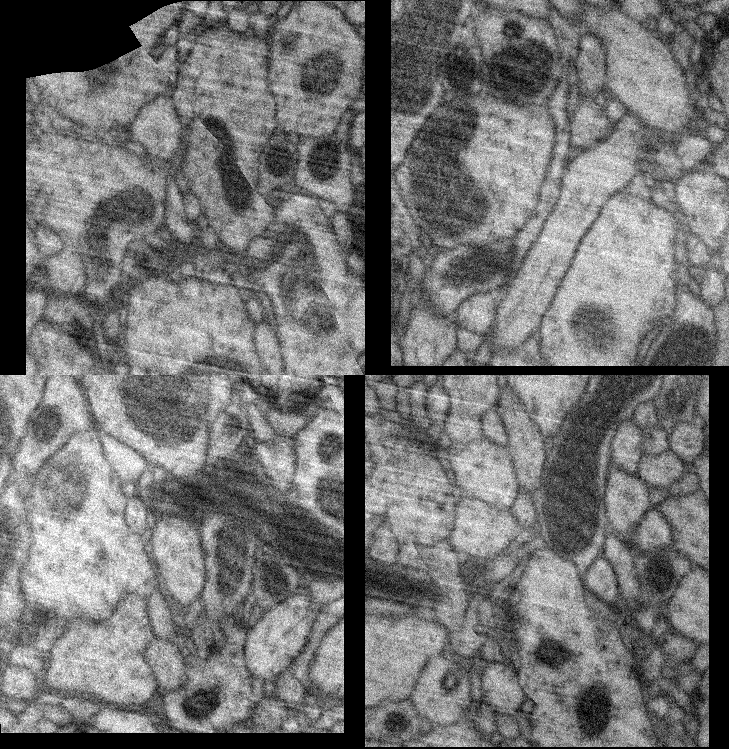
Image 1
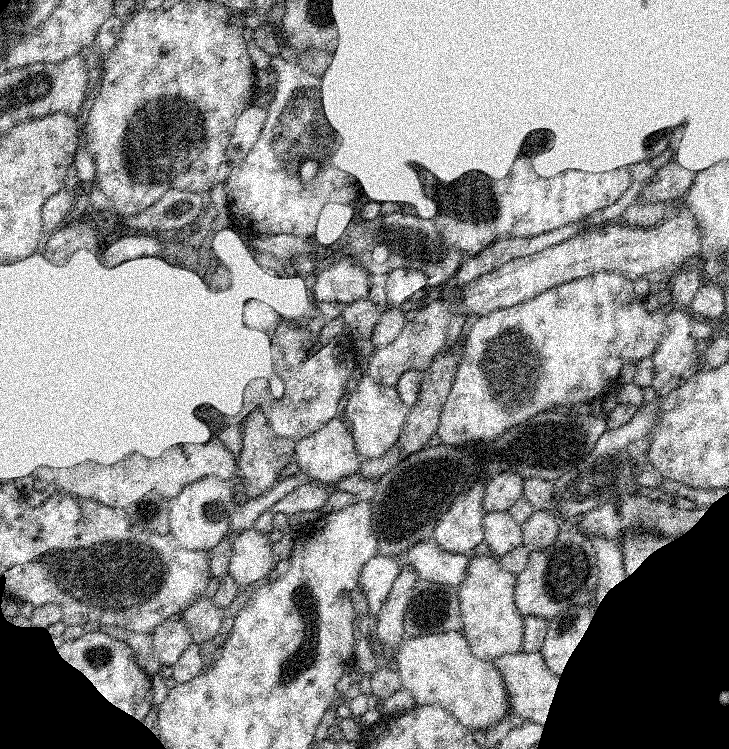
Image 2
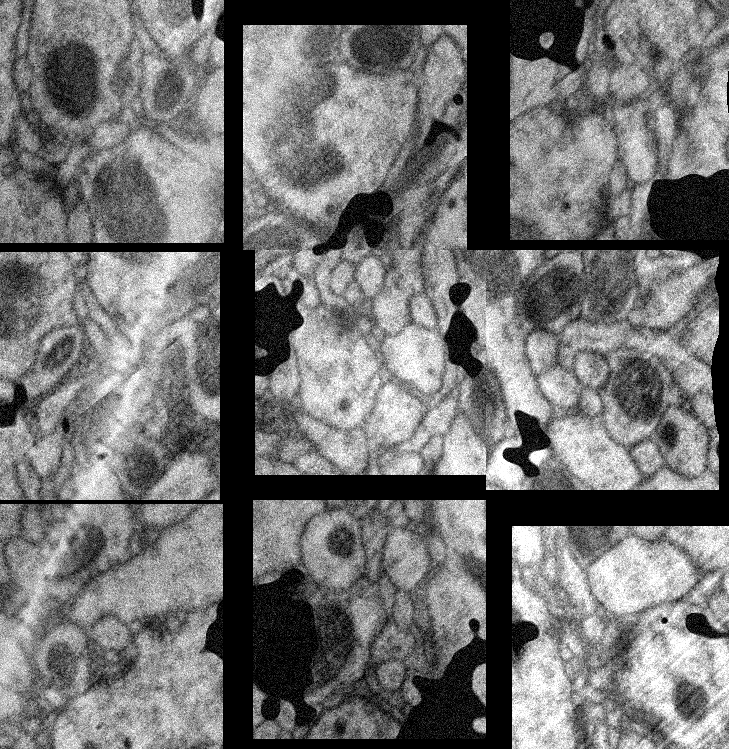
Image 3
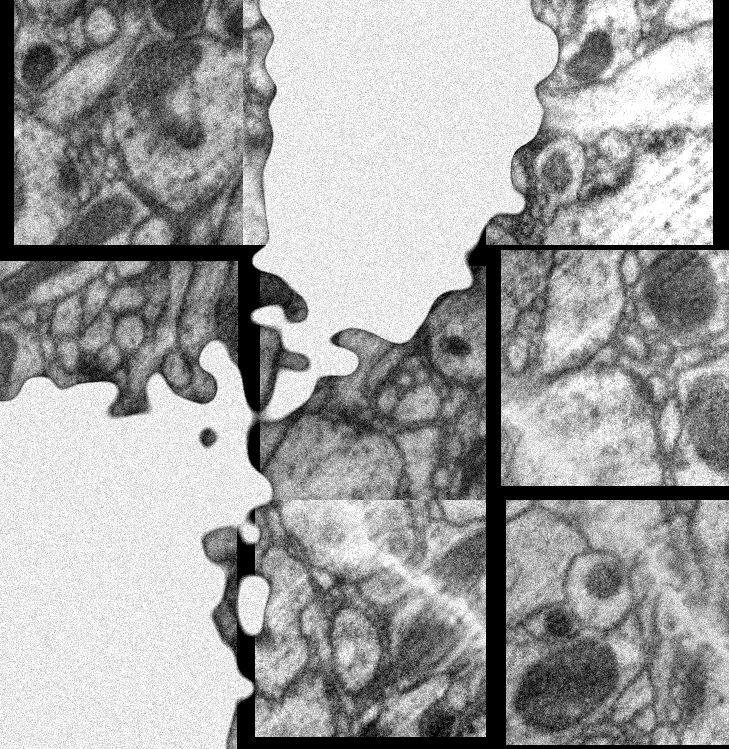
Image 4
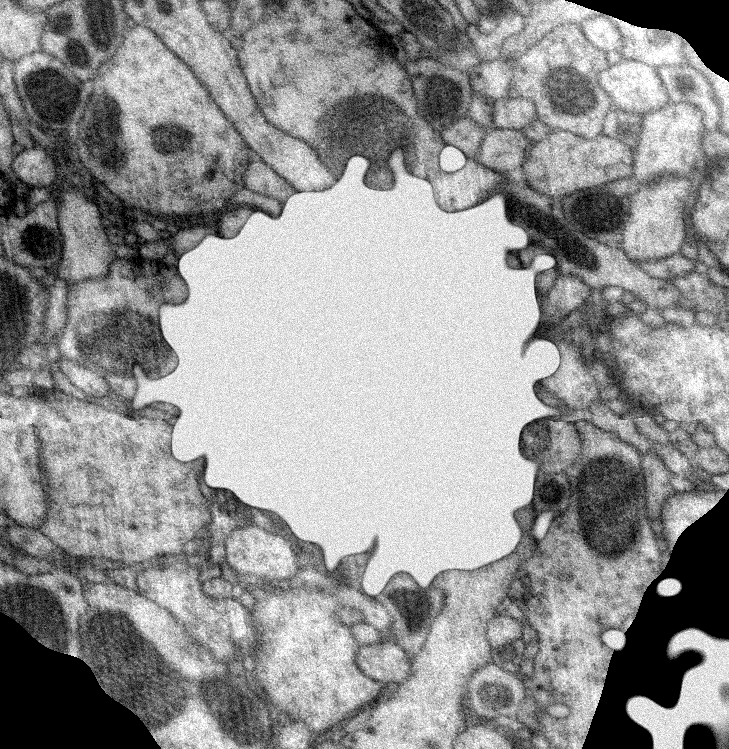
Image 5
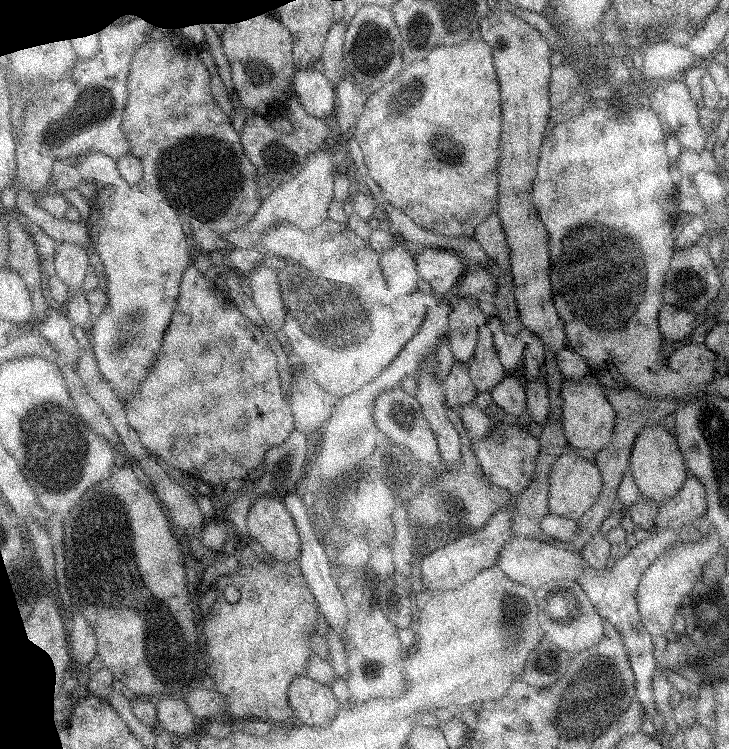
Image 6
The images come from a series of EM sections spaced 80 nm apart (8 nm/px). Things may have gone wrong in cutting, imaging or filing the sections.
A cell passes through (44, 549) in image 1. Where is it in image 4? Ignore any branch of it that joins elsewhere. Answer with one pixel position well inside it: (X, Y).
(272, 651)

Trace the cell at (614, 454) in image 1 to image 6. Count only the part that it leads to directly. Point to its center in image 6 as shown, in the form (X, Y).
(676, 324)

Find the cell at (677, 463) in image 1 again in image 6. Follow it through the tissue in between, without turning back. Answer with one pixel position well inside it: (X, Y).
(695, 365)

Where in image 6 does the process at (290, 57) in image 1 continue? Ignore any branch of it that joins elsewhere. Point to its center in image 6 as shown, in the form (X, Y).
(258, 49)

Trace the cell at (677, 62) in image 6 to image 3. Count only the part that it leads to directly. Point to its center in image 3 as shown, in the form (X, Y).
(628, 81)

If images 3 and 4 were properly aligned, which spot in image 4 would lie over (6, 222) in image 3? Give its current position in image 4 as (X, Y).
(595, 420)

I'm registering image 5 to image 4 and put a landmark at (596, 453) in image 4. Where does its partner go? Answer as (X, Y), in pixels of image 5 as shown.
(112, 462)

